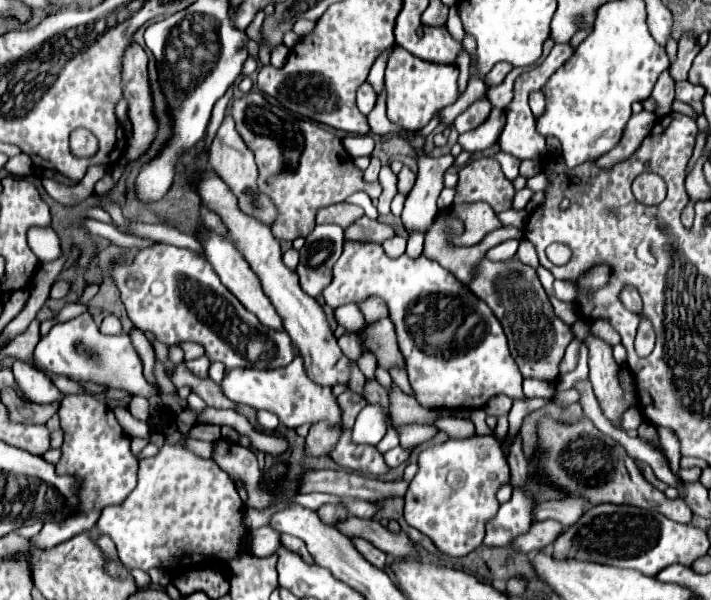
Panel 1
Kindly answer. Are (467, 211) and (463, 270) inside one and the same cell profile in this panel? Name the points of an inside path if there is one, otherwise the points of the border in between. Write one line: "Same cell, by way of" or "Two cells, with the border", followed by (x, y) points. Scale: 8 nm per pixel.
Two cells, with the border (448, 210), (451, 215), (460, 219), (463, 224), (461, 234), (451, 233), (447, 237), (447, 241), (454, 246), (475, 246), (488, 232), (494, 230)

